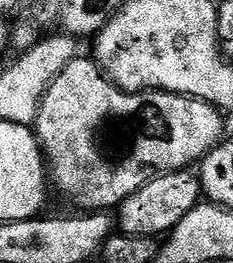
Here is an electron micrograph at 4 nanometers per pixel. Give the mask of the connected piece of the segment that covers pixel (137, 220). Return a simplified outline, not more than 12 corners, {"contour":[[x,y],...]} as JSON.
{"contour":[[180,169],[115,210],[120,232],[164,238],[196,205],[201,179]]}

